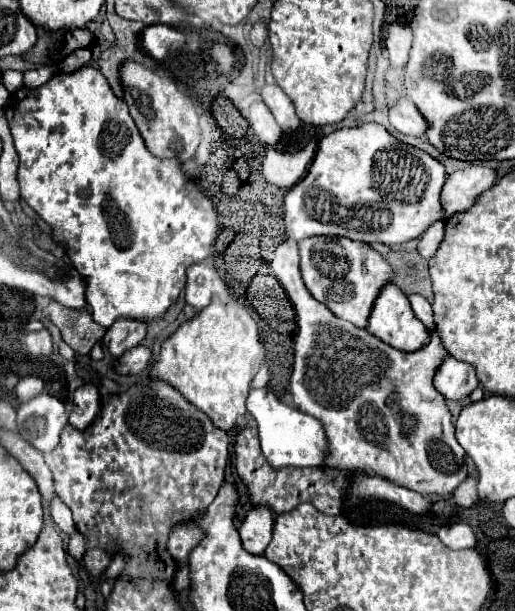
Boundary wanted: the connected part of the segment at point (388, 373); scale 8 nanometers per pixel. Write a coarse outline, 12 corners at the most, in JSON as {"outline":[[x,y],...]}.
{"outline":[[298,241],[272,275],[298,321],[288,393],[324,465],[450,497],[468,477],[432,385],[308,293]]}

